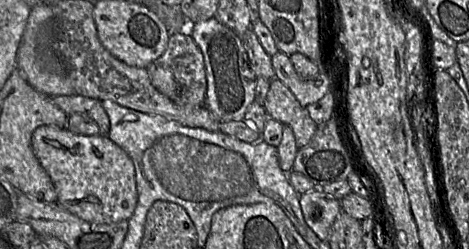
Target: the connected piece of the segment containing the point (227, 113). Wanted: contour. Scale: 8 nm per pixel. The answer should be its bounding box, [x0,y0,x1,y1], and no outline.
[191,17,257,122]

